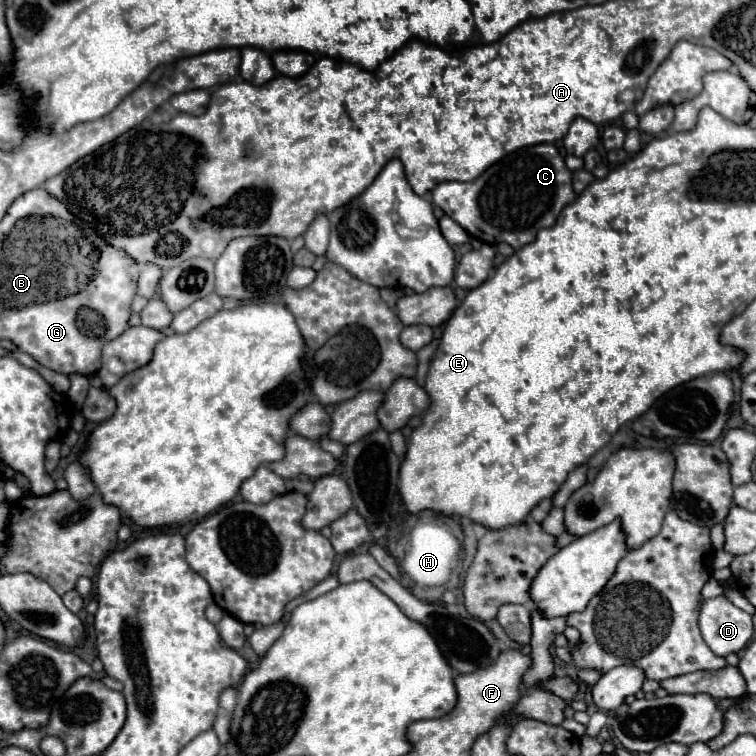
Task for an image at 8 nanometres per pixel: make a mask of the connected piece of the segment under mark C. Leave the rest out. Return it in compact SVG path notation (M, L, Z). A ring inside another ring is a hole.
M536 144L528 148L520 148L496 164L492 164L482 176L478 176L472 182L440 182L432 190L432 204L444 210L456 224L460 224L472 238L478 238L486 244L500 244L506 242L514 250L530 244L538 230L548 228L554 224L562 208L570 202L574 202L576 194L572 190L572 172L566 168L564 158L558 154L554 144Z

